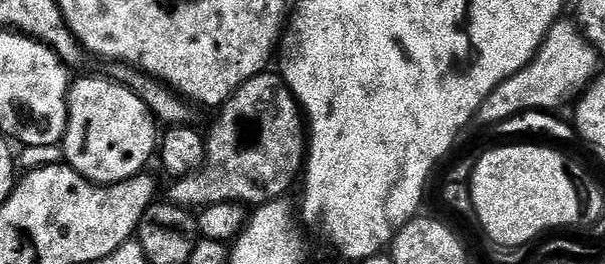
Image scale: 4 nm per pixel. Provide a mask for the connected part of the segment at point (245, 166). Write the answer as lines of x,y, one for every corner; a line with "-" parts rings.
266,71
255,75
236,89
236,91
229,97
224,105
220,106
217,117
217,122
213,125
213,130
207,133
207,140
205,143
205,163
200,169
193,173
188,173
186,177
176,178
172,182
173,186
169,189
168,200
174,205
184,205
190,211
200,211
208,208
213,204
227,204
229,202
238,202
245,207
256,207
259,205
266,205
269,201
279,201
286,196
285,192
292,187
293,184
298,184
299,178
303,173
303,166
307,156
307,122
303,116
303,110
298,105
297,100
293,97
292,91
287,87
287,83
276,72

